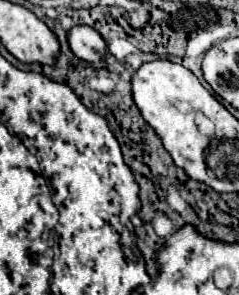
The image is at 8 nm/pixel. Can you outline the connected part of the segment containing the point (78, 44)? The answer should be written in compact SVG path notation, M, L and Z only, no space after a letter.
M76 26L68 32L72 52L86 62L100 62L106 56L106 40L90 26Z

